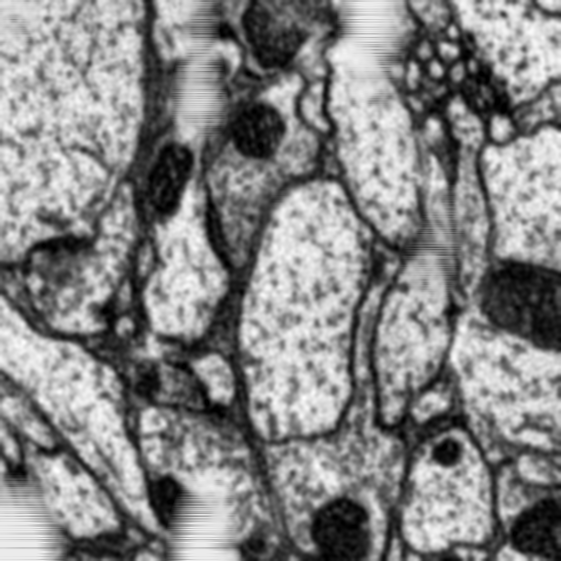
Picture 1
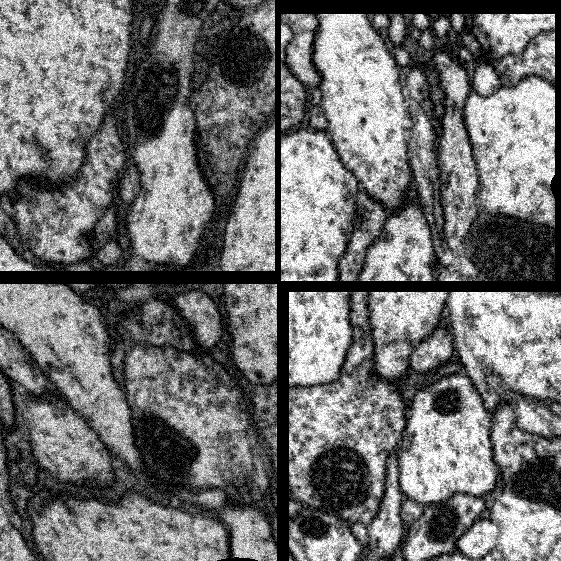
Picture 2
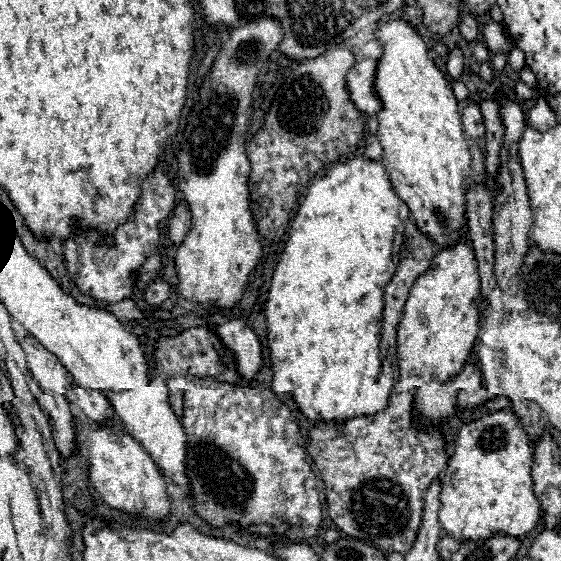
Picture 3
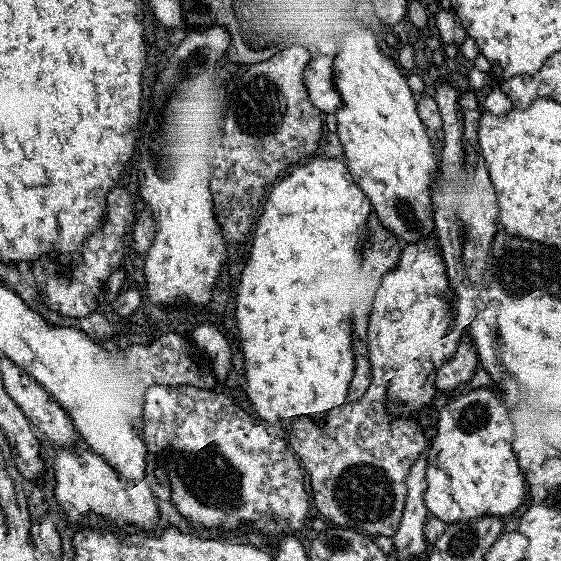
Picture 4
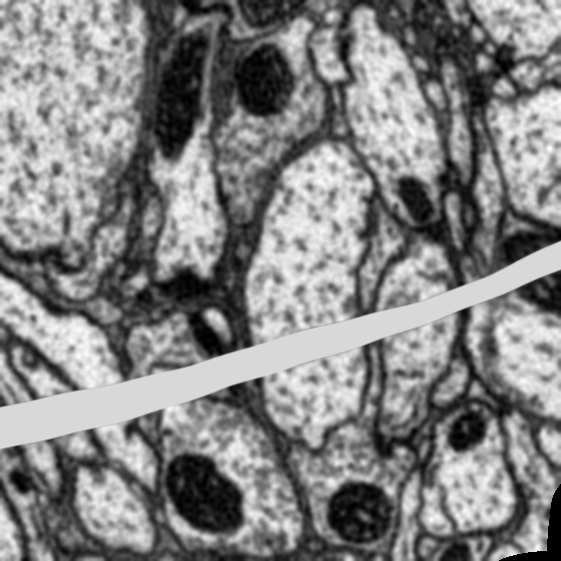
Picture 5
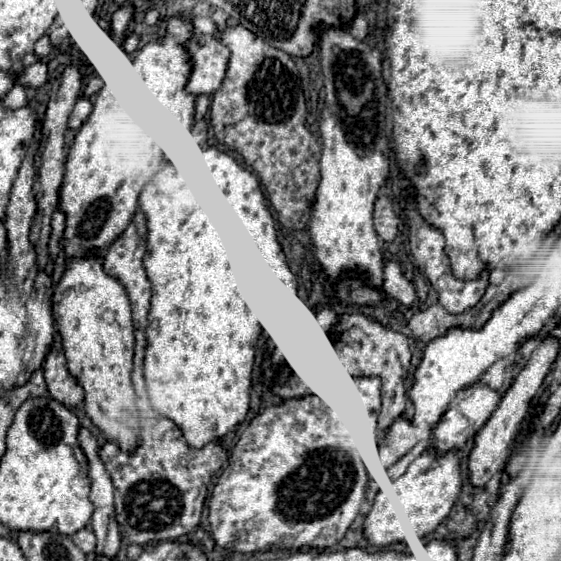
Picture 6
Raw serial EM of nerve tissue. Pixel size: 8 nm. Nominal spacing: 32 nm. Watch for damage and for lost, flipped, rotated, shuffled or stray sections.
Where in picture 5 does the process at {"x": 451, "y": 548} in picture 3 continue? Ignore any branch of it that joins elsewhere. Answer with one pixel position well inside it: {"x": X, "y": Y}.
{"x": 426, "y": 545}

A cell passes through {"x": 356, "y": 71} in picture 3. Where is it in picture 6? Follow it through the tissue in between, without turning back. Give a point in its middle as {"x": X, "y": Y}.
{"x": 208, "y": 56}

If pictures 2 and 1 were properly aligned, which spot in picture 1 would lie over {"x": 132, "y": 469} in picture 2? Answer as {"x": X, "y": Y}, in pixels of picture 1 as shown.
{"x": 146, "y": 529}

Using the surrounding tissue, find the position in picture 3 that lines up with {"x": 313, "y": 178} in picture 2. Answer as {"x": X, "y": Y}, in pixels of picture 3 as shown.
{"x": 365, "y": 205}

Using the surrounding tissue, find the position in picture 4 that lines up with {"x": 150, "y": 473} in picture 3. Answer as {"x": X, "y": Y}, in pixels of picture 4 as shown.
{"x": 113, "y": 486}

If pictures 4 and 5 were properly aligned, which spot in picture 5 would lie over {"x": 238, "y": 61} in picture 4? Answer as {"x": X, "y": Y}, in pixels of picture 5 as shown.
{"x": 241, "y": 35}

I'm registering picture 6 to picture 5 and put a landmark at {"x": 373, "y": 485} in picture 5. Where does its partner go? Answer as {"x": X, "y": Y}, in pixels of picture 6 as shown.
{"x": 139, "y": 477}

